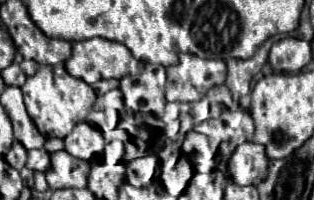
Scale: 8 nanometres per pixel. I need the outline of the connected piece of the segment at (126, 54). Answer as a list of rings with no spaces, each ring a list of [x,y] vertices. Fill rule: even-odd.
[[[86,39],[72,43],[72,55],[66,61],[66,71],[86,83],[100,79],[122,79],[128,75],[132,53],[108,39]]]

